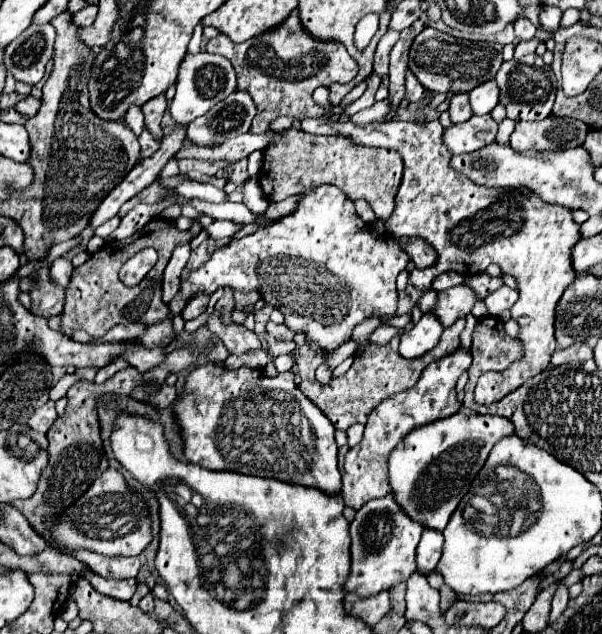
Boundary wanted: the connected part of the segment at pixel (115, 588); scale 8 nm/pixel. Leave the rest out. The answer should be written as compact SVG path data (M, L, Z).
M86 572L84 574L86 580L90 580L90 584L104 596L112 596L116 600L130 600L138 582L136 578L128 578L128 580L106 580L94 572Z

